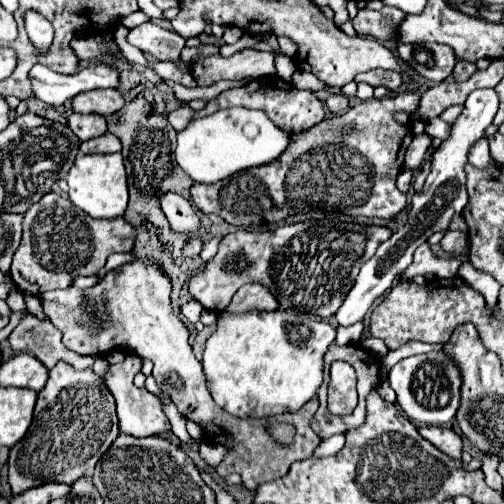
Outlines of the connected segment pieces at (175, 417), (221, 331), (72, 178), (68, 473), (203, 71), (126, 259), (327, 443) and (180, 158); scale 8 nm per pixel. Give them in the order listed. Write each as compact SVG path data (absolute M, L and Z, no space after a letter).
M162 401L164 403L164 413L168 415L168 419L170 419L170 423L172 423L172 433L182 441L182 443L194 443L192 441L192 437L188 435L188 431L186 431L186 417L184 415L180 415L178 413L178 409L176 409L176 405L172 405L172 403L168 403L168 401Z
M252 311L218 317L218 329L204 351L204 375L214 401L236 417L264 419L294 413L306 405L324 381L324 355L338 327L312 321L294 311Z
M78 155L70 173L66 175L70 187L70 201L80 207L84 213L96 219L114 219L122 217L128 205L128 179L122 163L122 155Z
M58 361L50 369L50 377L46 387L38 393L36 409L34 409L34 421L28 429L28 433L22 437L20 443L16 443L10 449L10 485L12 493L22 493L24 489L48 483L48 481L60 481L60 483L74 483L76 479L92 473L104 451L112 445L112 441L118 437L120 425L116 415L116 401L108 387L104 385L102 377L96 375L92 369L78 371L66 361Z
M242 49L232 57L212 55L200 63L192 63L190 71L200 87L212 85L220 79L260 79L276 75L276 55L274 51Z
M132 251L128 253L114 253L109 256L107 259L107 263L105 264L104 268L102 268L98 273L97 276L99 278L103 278L109 271L114 270L126 263L132 262L136 256Z
M334 435L330 439L324 439L316 449L314 449L314 457L326 457L326 455L334 455L338 449L344 447L344 435Z
M230 107L196 119L184 131L180 131L176 161L196 183L214 183L230 177L236 171L266 165L268 161L280 157L280 153L288 147L288 141L290 135L272 125L272 121L262 111Z

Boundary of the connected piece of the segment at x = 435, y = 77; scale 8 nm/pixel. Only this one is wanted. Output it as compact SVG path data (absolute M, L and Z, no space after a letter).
M412 43L398 45L398 55L406 61L418 75L428 81L442 83L452 75L454 69L454 49L440 43Z

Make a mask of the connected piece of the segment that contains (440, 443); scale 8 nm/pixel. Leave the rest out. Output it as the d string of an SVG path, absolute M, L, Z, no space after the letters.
M420 427L418 433L452 459L460 459L462 439L448 427Z

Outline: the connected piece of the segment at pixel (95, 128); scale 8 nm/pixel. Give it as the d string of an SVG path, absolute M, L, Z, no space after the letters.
M72 113L68 117L68 127L74 131L74 135L80 141L88 141L94 137L100 137L106 131L106 119L100 115L80 115L80 113Z

